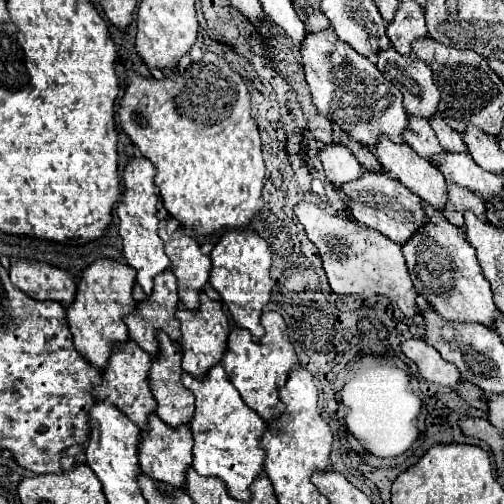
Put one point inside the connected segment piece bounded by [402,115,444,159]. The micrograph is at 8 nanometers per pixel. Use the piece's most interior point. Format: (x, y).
(418, 135)

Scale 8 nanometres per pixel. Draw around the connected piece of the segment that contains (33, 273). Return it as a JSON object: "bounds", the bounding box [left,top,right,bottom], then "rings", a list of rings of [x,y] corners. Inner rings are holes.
{"bounds":[10,259,76,305],"rings":[[[18,259],[10,265],[10,281],[36,301],[70,305],[76,297],[74,277],[58,267]]]}

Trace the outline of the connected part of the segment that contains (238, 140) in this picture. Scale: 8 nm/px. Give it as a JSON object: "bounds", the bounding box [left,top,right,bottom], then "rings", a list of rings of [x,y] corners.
{"bounds":[118,51,264,238],"rings":[[[208,51],[198,65],[182,75],[174,71],[162,81],[146,79],[128,71],[128,87],[118,111],[124,133],[156,167],[154,183],[160,189],[162,203],[170,217],[192,231],[194,238],[208,237],[224,227],[246,227],[260,211],[264,187],[264,159],[260,149],[260,133],[250,117],[250,93],[242,77],[230,69],[224,57]]]}

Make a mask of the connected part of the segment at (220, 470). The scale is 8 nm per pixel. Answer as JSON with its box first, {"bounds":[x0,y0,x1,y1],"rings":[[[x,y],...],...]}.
{"bounds":[182,365,266,501],"rings":[[[220,365],[212,367],[210,375],[202,381],[182,373],[182,383],[196,397],[196,415],[190,423],[194,435],[194,471],[202,477],[224,481],[230,497],[250,501],[250,485],[264,473],[264,451],[260,449],[260,439],[266,431],[266,423],[248,409]]]}

